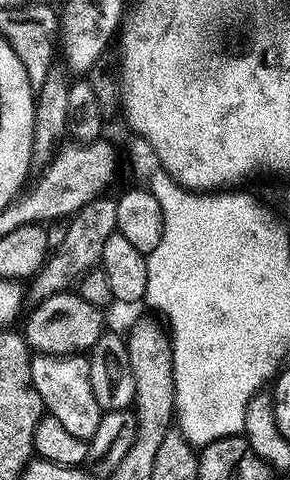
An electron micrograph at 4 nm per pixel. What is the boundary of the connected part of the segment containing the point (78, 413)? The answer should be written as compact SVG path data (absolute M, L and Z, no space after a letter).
M82 354L77 355L42 355L31 356L31 380L41 393L41 401L46 414L57 417L73 437L91 440L97 433L101 412L97 397L93 397L93 385L89 383L90 362Z

